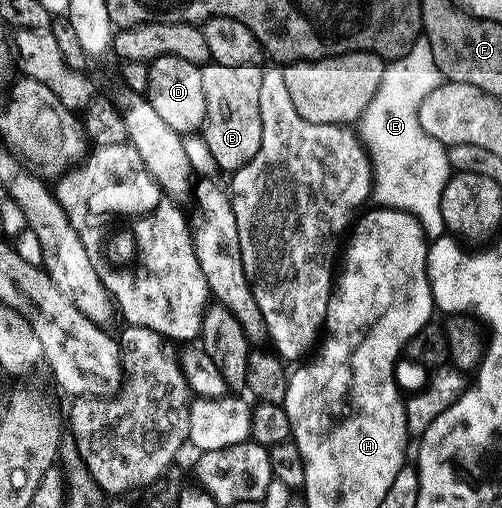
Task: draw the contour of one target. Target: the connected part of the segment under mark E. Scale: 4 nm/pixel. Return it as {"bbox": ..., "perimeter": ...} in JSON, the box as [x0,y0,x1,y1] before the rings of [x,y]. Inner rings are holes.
{"bbox":[363,37,450,240],"perimeter":[[[421,37],[406,56],[391,59],[385,65],[382,84],[378,84],[378,92],[363,115],[364,137],[376,153],[380,208],[412,214],[419,220],[428,240],[443,238],[446,234],[440,201],[442,188],[446,188],[450,177],[450,167],[446,147],[425,132],[419,112],[422,100],[430,96],[441,81],[438,64],[434,64],[434,52],[430,52],[430,44]]]}

